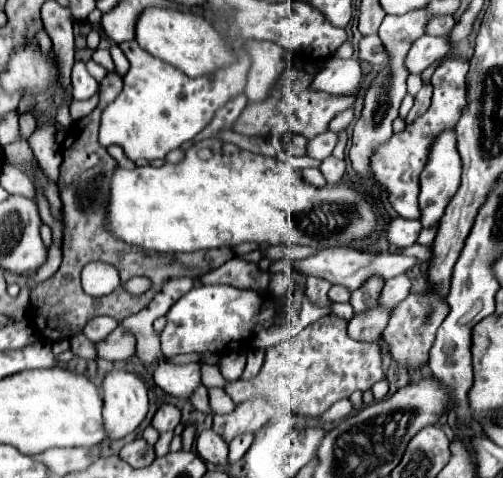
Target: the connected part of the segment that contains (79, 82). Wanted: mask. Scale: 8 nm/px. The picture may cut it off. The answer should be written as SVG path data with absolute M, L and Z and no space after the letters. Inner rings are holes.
M82 61L74 63L74 69L72 69L72 87L74 87L74 91L72 91L74 99L90 99L98 91L96 79L88 73L86 63L82 63Z

